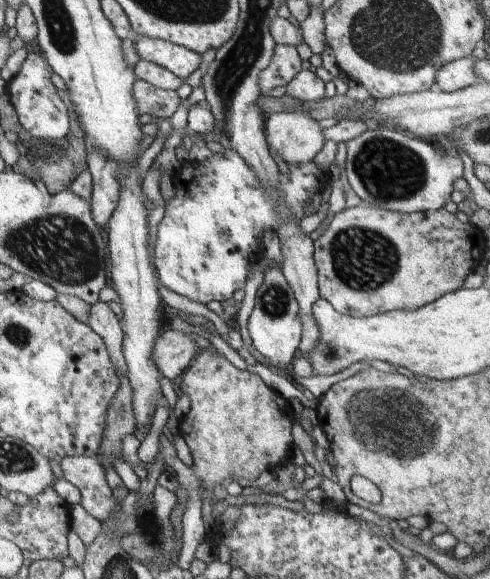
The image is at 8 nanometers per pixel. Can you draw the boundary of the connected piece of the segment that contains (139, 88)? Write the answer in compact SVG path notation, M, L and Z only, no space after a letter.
M136 79L132 85L132 96L139 114L150 114L154 121L172 116L181 100L176 91L156 88L142 79Z

